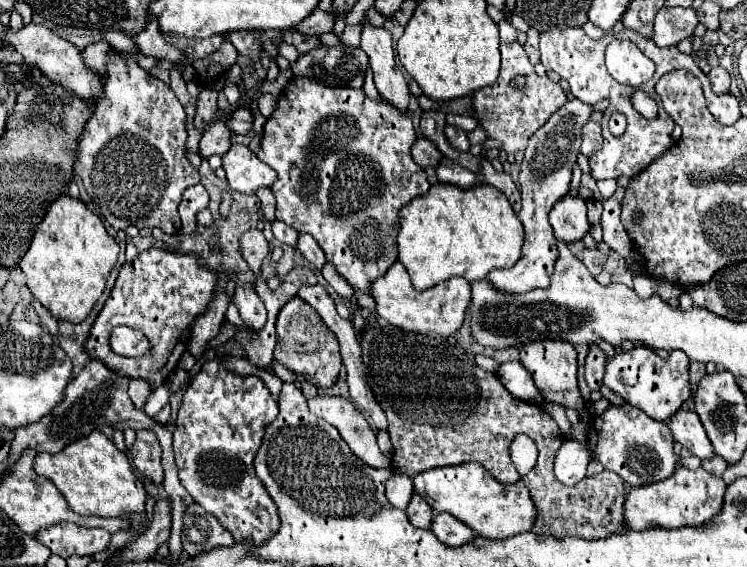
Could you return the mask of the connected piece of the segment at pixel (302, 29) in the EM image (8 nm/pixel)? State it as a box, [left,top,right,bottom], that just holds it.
[295,9,335,35]

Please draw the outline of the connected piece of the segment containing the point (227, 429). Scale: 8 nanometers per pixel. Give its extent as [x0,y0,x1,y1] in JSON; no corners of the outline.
[173,357,279,545]

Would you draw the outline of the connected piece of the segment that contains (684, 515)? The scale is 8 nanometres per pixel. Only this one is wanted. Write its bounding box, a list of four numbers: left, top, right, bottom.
[623,467,727,531]

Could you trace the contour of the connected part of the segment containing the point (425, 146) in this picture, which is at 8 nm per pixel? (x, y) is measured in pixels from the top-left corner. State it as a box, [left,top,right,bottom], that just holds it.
[411,137,443,167]

